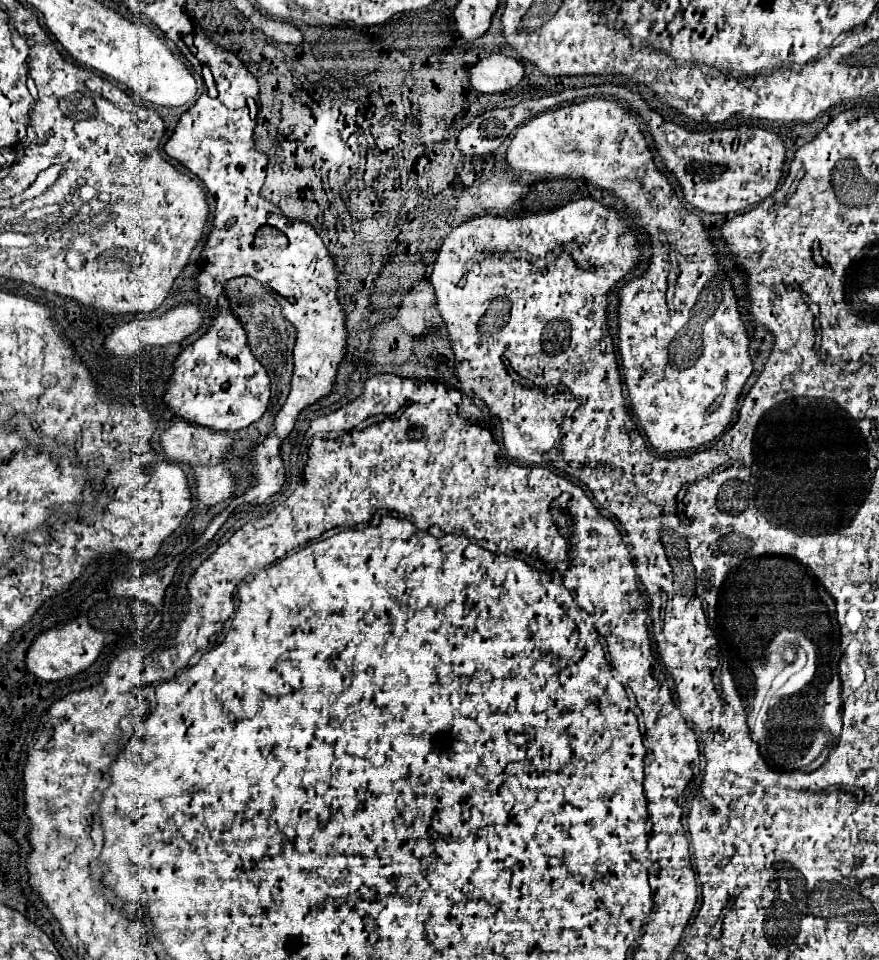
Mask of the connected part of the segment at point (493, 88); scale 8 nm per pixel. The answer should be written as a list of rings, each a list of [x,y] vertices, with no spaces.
[[[493,54],[469,68],[469,84],[481,94],[505,92],[517,86],[523,78],[523,64],[503,54]]]

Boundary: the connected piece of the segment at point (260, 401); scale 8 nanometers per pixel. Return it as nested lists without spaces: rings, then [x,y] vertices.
[[[229,310],[225,316],[213,316],[209,330],[175,356],[163,404],[177,416],[213,430],[241,430],[263,416],[269,404],[269,376],[251,354],[247,334]]]

